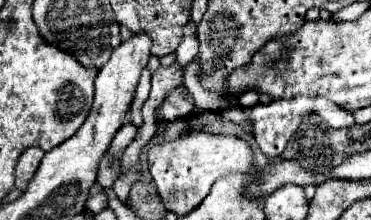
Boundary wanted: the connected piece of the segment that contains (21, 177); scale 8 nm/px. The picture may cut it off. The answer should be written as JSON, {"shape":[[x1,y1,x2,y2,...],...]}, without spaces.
{"shape":[[28,148,20,156,20,160,16,164,16,188,18,190,26,188,28,180,34,176,34,172,36,172,42,156,44,156,44,150,40,150,40,148]]}

